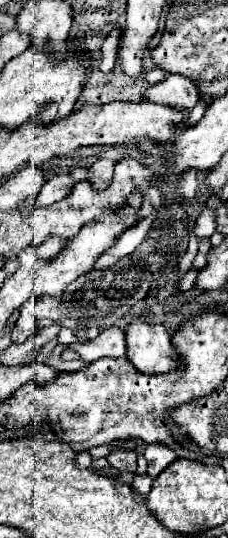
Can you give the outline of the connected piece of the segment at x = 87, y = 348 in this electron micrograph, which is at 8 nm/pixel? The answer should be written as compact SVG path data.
M117 326L105 328L99 332L99 336L91 342L73 342L67 346L69 350L73 350L77 354L77 360L91 364L99 358L123 358L127 352L125 346L125 336Z

